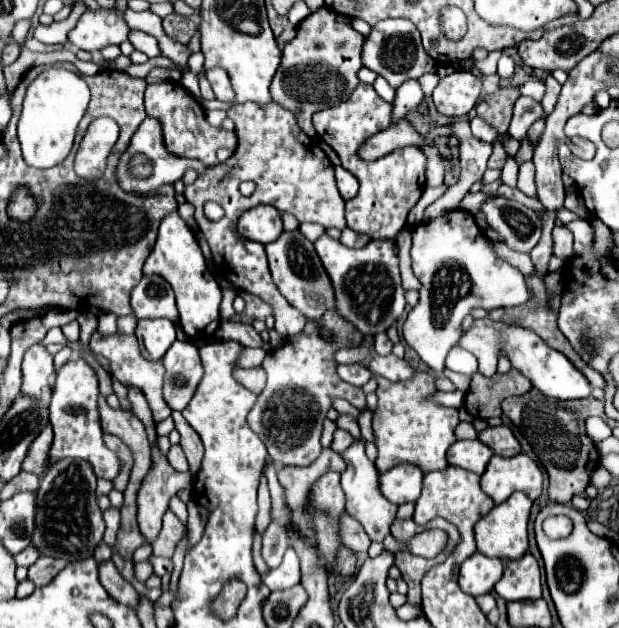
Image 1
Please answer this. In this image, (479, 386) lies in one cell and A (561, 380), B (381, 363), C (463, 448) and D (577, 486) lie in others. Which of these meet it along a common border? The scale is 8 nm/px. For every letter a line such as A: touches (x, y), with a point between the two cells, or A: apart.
A: touches (486, 376)
B: apart
C: apart
D: touches (511, 396)

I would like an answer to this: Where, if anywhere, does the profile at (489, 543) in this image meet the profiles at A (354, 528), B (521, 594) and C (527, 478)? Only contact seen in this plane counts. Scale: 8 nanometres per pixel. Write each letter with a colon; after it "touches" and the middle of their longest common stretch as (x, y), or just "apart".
A: apart
B: touches (517, 558)
C: touches (513, 493)

